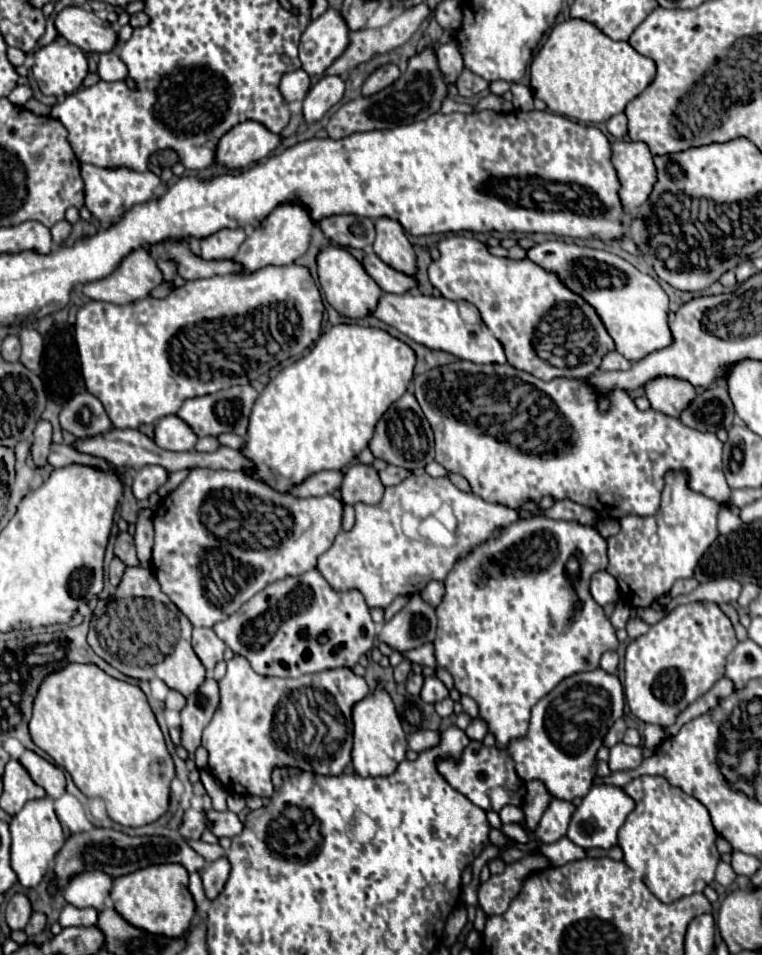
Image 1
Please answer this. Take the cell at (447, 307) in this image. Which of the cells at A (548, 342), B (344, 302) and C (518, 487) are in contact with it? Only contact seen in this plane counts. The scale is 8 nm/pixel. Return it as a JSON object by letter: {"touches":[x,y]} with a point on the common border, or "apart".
{"A":{"touches":[496,340]},"B":{"touches":[377,303]},"C":{"touches":[481,364]}}

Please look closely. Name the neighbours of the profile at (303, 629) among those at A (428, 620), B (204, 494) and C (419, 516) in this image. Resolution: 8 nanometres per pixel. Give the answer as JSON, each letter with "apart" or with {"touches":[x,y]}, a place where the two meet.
{"A":{"touches":[376,634]},"B":{"touches":[259,592]},"C":{"touches":[342,591]}}

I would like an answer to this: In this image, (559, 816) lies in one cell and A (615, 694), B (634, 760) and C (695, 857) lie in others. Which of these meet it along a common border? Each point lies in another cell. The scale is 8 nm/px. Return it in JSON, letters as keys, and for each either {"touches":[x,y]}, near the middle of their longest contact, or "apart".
{"A":{"touches":[563,800]},"B":"apart","C":"apart"}

